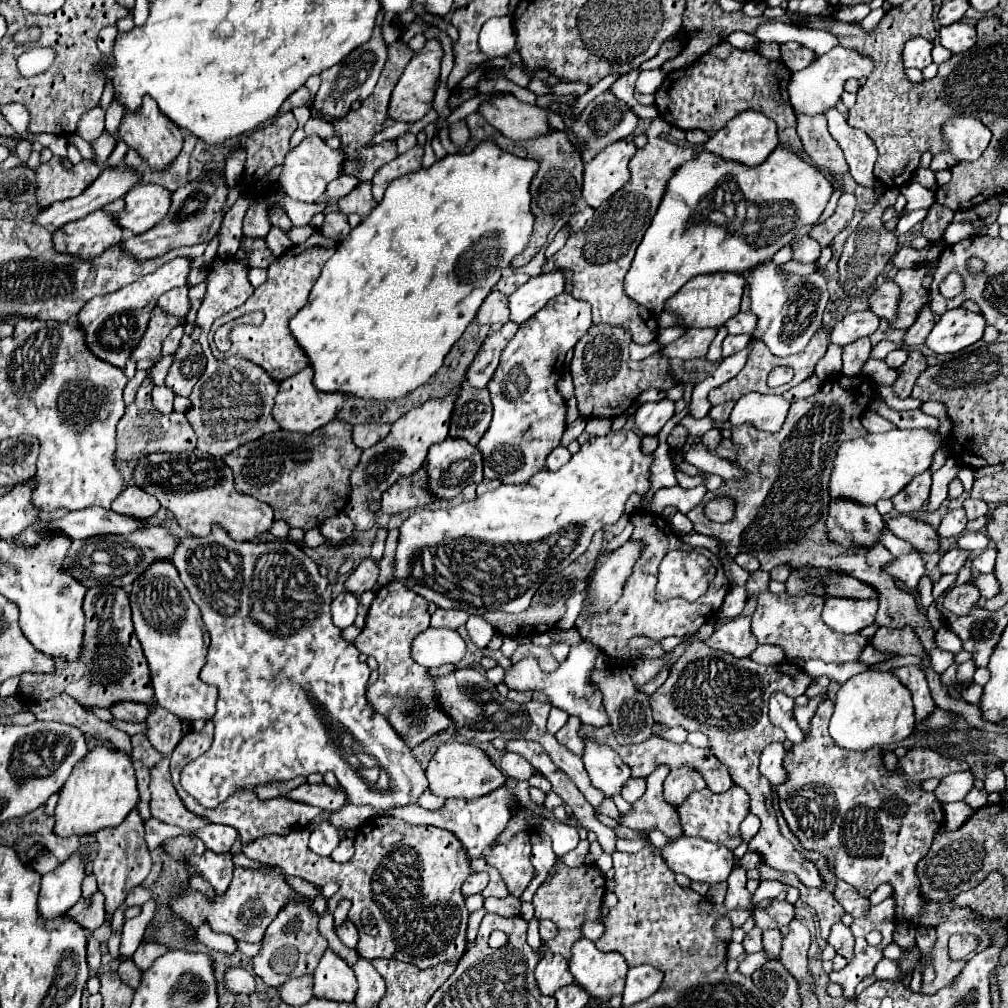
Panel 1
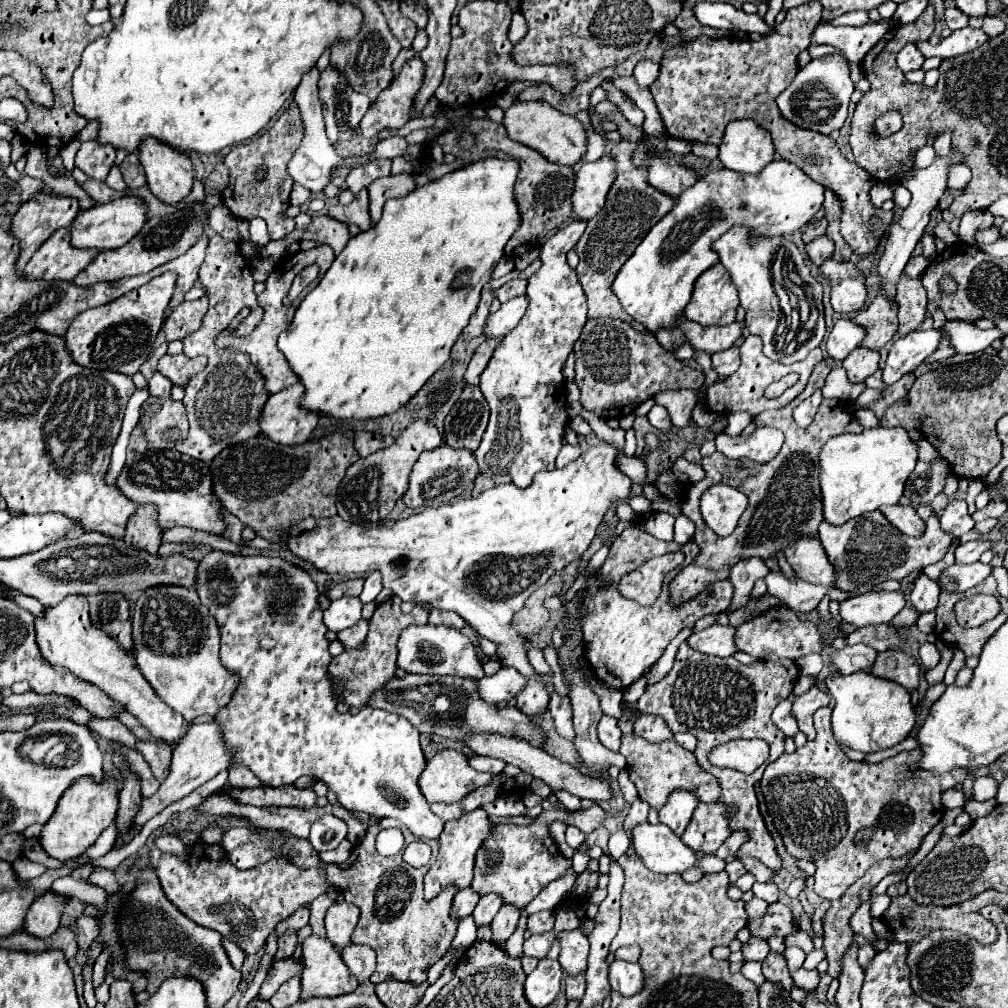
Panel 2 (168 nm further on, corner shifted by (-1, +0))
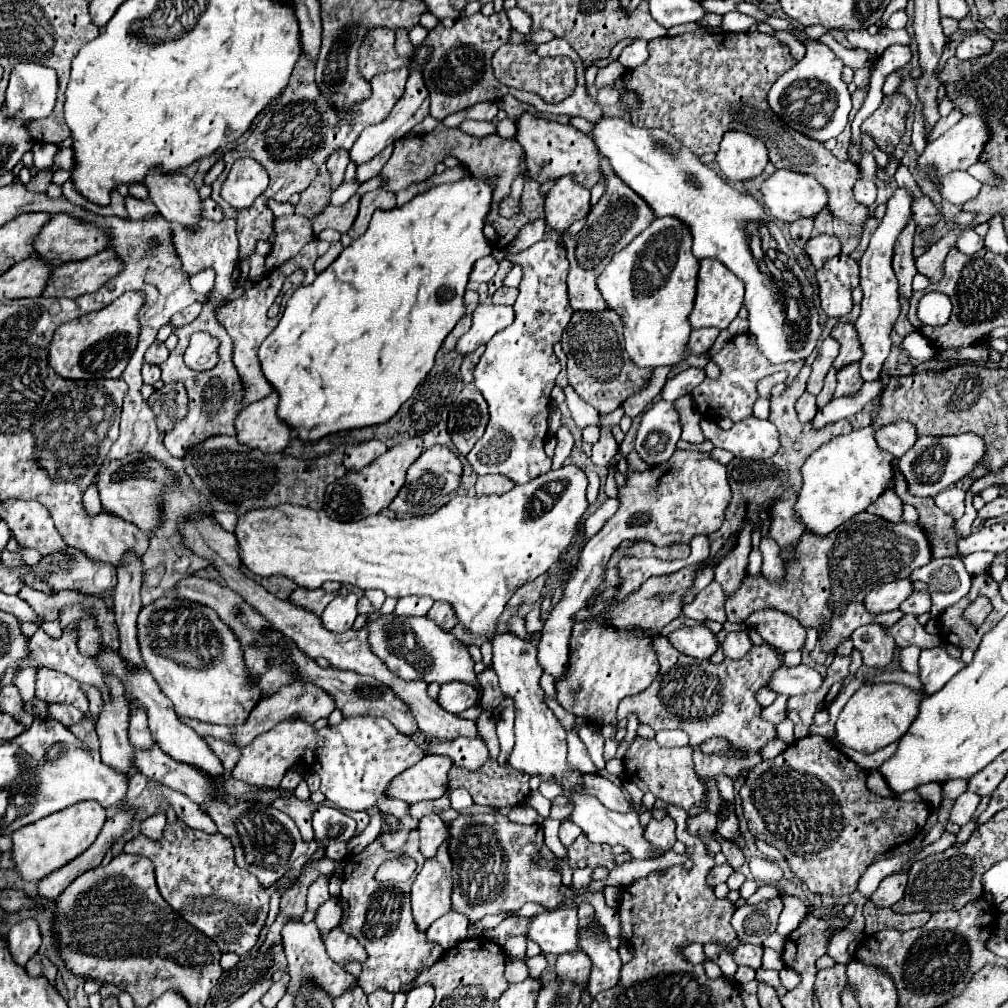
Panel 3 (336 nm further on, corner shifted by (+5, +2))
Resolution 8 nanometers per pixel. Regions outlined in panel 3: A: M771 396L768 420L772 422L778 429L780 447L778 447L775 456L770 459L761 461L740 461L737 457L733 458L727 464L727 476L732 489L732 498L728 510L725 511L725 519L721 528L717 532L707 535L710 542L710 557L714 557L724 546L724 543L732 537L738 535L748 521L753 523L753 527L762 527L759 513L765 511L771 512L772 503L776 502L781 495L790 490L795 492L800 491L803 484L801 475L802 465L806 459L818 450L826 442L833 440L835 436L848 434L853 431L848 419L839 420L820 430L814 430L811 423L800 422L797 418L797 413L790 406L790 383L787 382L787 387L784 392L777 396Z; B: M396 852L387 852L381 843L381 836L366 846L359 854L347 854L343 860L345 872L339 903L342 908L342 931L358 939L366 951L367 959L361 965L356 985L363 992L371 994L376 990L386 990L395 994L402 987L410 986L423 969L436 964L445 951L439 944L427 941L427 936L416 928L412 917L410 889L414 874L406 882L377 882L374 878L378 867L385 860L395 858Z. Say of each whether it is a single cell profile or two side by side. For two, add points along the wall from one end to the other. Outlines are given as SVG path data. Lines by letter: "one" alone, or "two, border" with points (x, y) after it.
A: one
B: one

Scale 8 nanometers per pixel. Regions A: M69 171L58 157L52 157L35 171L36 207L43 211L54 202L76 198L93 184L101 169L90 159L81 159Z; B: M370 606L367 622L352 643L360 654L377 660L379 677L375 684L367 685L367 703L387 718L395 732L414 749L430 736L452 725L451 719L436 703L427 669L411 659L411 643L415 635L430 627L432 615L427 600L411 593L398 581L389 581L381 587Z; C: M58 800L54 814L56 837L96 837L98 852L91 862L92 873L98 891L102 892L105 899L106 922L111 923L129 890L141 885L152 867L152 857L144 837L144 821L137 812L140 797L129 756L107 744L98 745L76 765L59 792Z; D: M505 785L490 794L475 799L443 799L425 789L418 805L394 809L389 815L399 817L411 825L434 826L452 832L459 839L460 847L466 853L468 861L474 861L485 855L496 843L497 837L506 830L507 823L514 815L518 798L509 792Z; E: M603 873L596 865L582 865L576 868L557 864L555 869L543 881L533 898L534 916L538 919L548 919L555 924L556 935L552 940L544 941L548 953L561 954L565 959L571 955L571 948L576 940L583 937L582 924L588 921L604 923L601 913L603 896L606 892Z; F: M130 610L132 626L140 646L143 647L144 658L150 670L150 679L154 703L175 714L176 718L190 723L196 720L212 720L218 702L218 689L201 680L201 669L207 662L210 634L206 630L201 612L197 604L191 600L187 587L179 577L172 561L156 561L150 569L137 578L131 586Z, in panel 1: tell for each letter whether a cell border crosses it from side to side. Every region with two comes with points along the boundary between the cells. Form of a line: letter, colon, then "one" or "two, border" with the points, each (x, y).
A: one
B: one
C: two, border (136, 807), (117, 825), (104, 827), (94, 835)
D: two, border (446, 799), (444, 804), (438, 809), (426, 809), (417, 805)
E: one
F: one

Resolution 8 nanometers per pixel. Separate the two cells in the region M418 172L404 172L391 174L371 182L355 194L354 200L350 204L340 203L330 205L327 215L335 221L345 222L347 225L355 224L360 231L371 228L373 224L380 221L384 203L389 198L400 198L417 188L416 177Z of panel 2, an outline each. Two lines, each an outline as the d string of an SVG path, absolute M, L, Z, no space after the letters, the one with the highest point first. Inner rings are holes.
M404 172L391 174L388 177L382 177L371 182L367 186L369 192L369 211L372 224L380 221L384 203L389 198L400 198L417 188L416 177L418 172Z
M367 188L355 194L355 198L350 204L337 203L334 206L330 205L329 208L326 213L335 221L345 222L347 225L358 225L360 231L368 230L373 226L369 211L369 192Z

